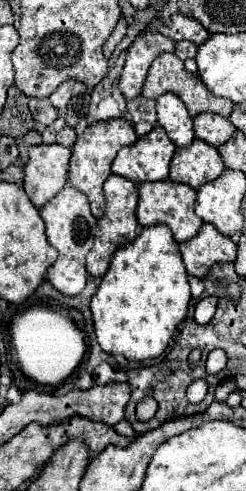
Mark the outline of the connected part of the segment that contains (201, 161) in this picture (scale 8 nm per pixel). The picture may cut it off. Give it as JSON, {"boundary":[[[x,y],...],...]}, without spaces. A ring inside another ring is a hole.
{"boundary":[[[195,139],[189,147],[175,151],[171,161],[169,179],[175,183],[185,183],[193,189],[217,179],[225,171],[225,163],[215,147],[209,147],[205,141]]]}

